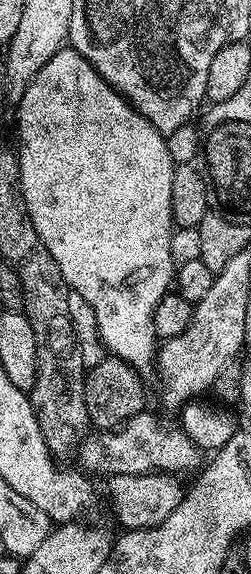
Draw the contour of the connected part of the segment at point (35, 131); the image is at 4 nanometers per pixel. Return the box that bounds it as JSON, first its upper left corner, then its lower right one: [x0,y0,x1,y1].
[18,47,177,370]

